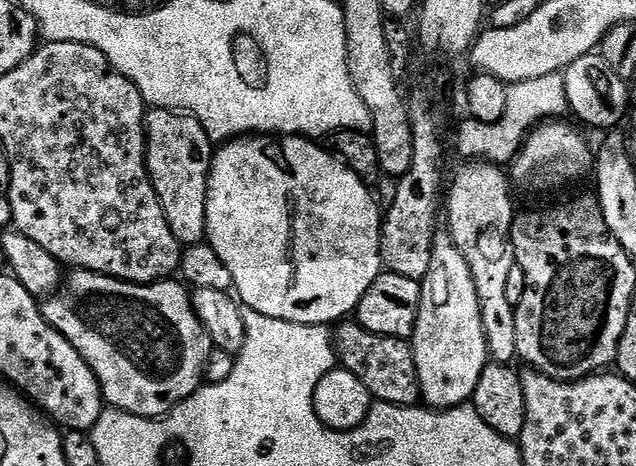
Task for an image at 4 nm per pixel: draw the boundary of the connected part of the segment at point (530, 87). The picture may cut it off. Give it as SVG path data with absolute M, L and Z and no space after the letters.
M556 74L545 78L520 80L508 87L509 102L505 106L505 118L501 122L477 122L470 118L464 119L459 128L459 152L467 162L475 162L482 158L484 161L500 166L507 166L514 161L523 141L529 133L538 128L540 124L552 118L563 118L569 112L567 102L567 87L562 75Z

